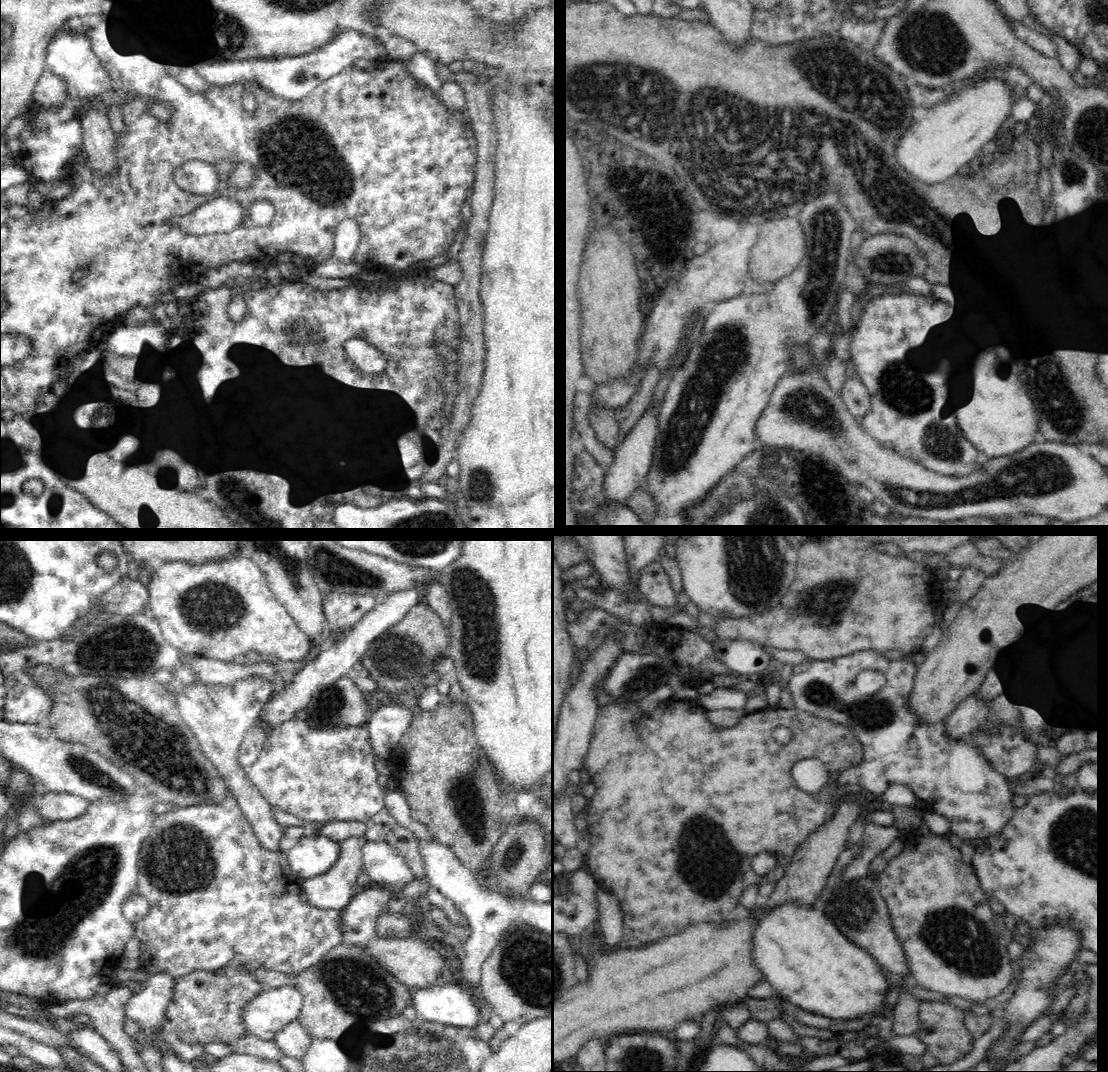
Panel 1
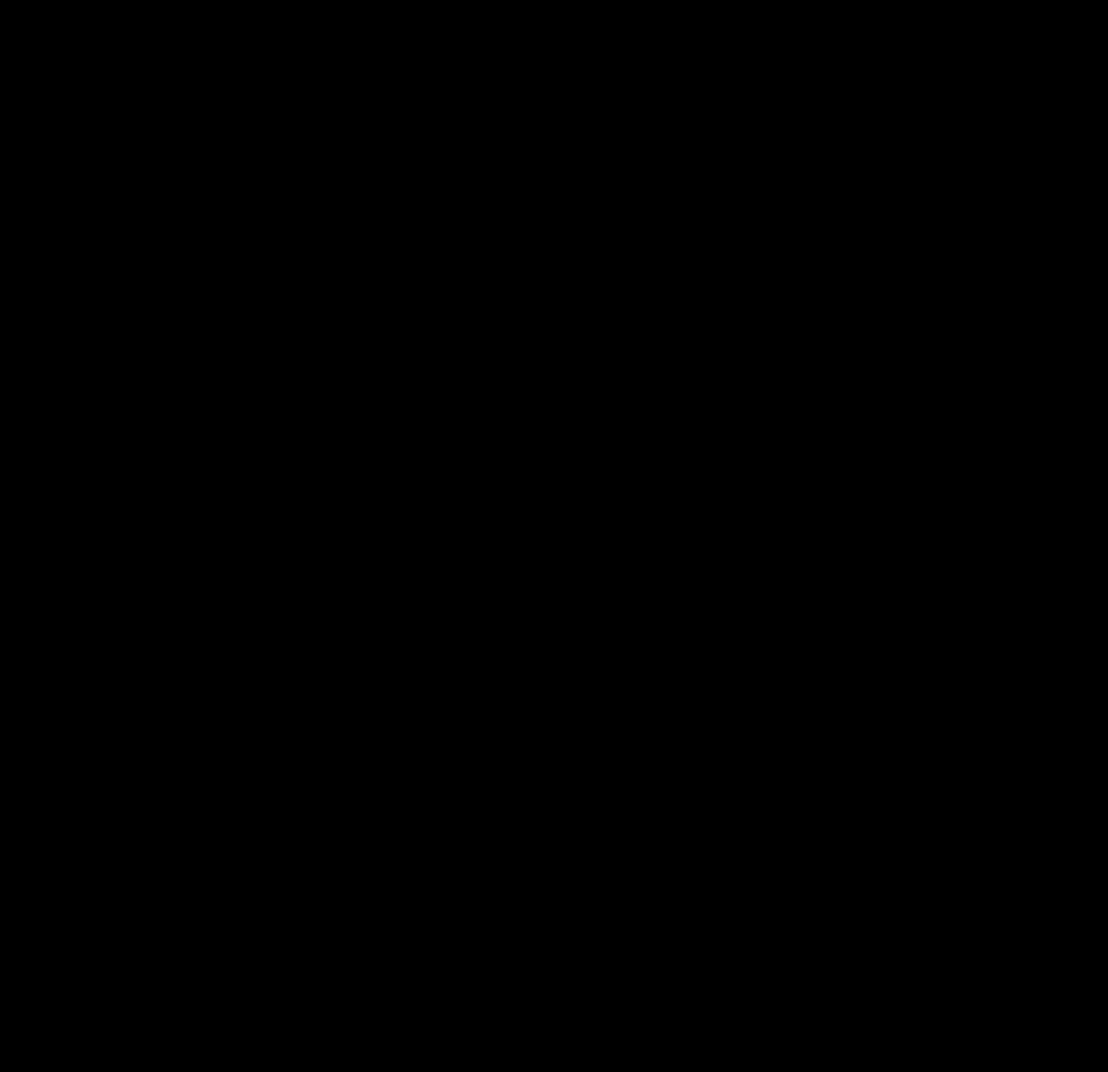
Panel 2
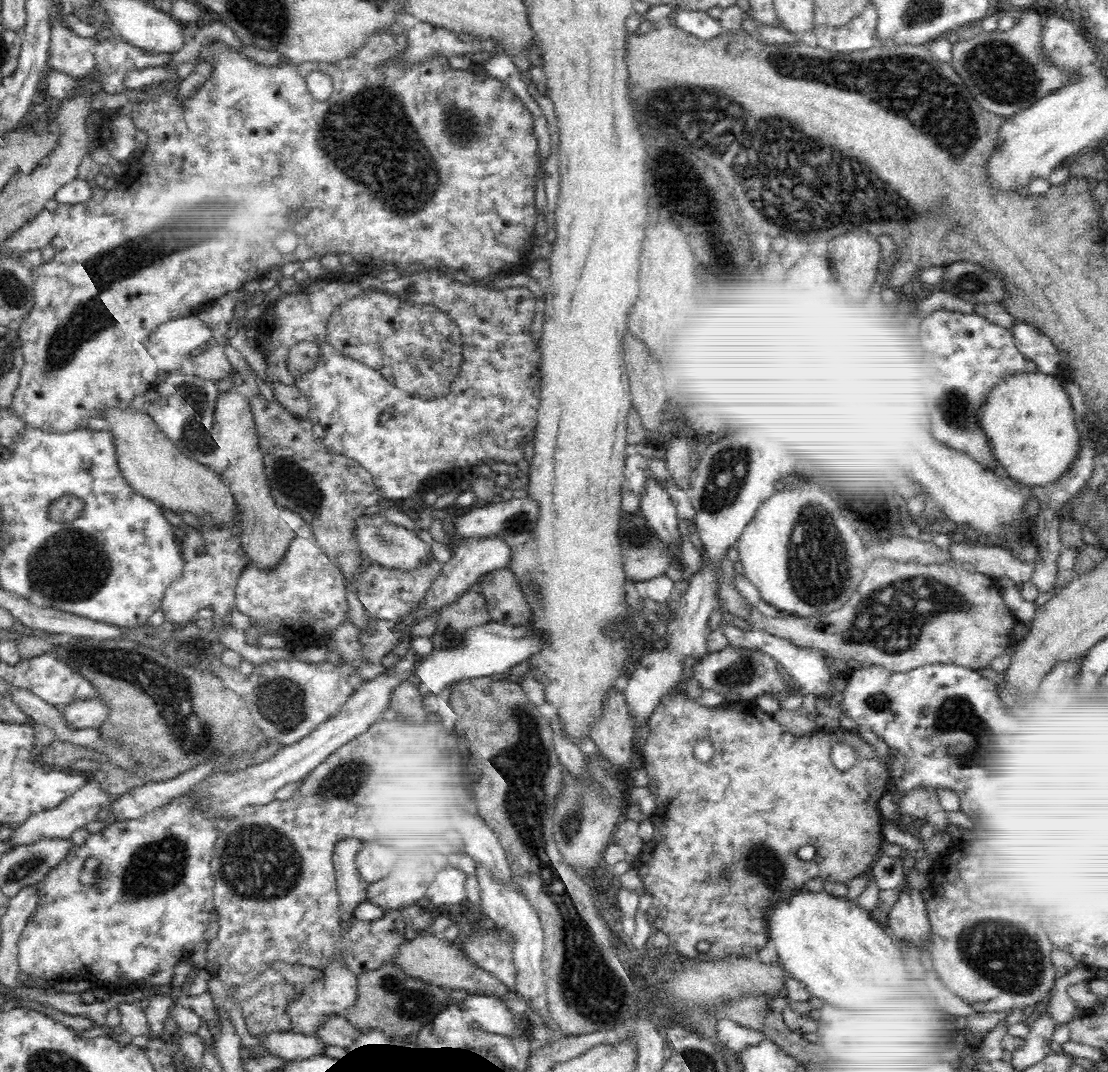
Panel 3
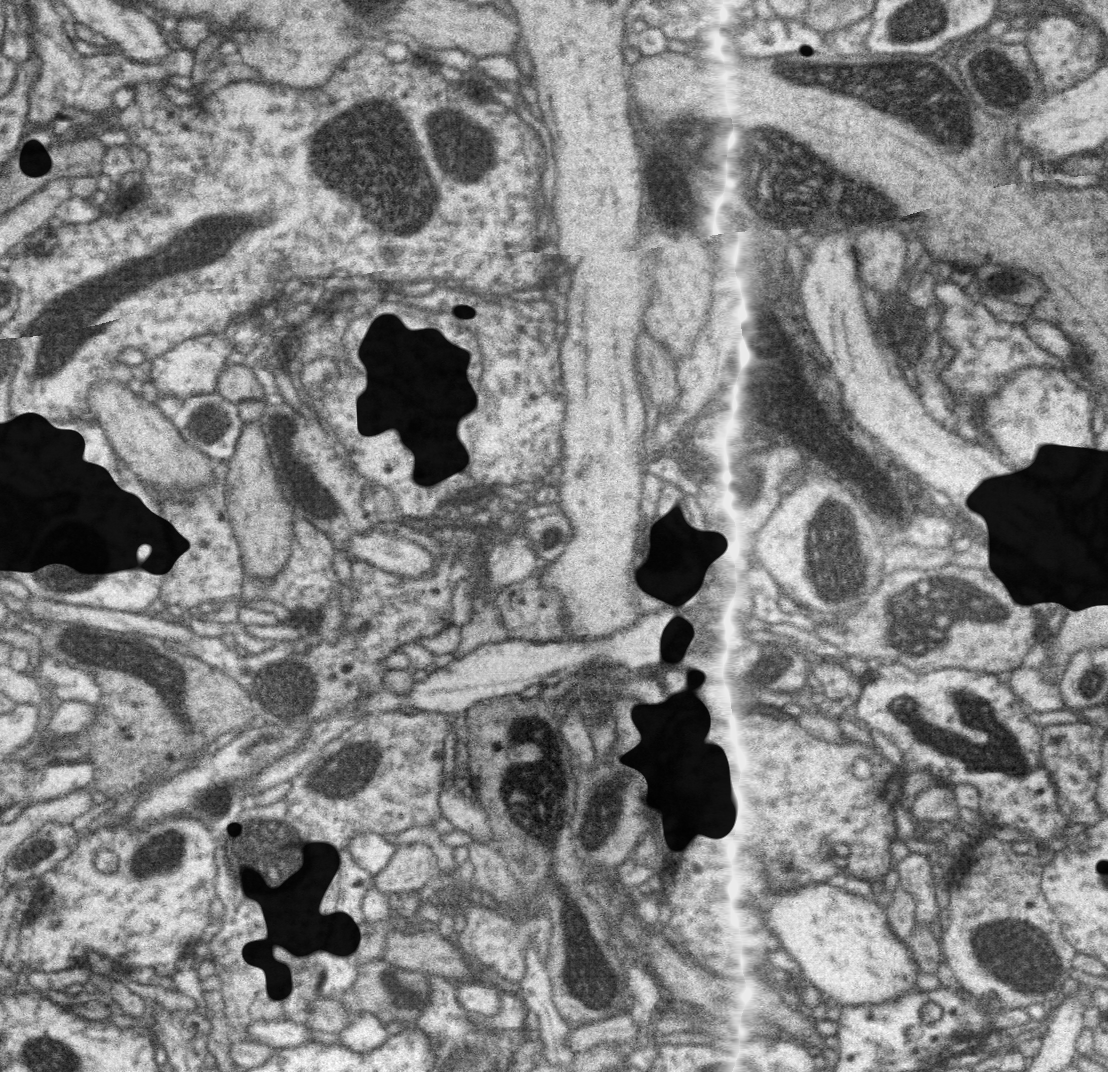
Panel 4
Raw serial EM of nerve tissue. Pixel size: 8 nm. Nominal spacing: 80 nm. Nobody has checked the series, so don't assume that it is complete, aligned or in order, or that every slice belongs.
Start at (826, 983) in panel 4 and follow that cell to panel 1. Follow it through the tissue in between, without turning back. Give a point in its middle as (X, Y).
(800, 951)

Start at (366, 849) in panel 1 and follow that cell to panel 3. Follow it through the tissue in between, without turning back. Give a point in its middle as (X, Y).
(449, 887)

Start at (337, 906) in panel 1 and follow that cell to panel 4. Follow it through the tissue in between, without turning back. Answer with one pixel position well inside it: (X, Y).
(413, 865)

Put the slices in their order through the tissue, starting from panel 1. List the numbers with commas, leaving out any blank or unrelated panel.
1, 3, 4

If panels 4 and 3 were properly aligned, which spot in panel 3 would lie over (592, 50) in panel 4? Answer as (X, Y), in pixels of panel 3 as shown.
(593, 28)

